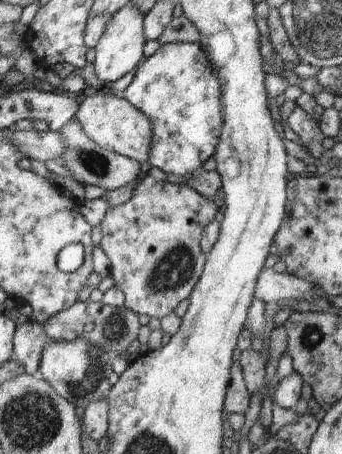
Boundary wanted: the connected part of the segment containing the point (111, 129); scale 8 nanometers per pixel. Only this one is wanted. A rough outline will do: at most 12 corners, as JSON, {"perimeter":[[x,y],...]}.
{"perimeter":[[99,91],[75,117],[106,150],[148,161],[153,130],[125,98]]}

